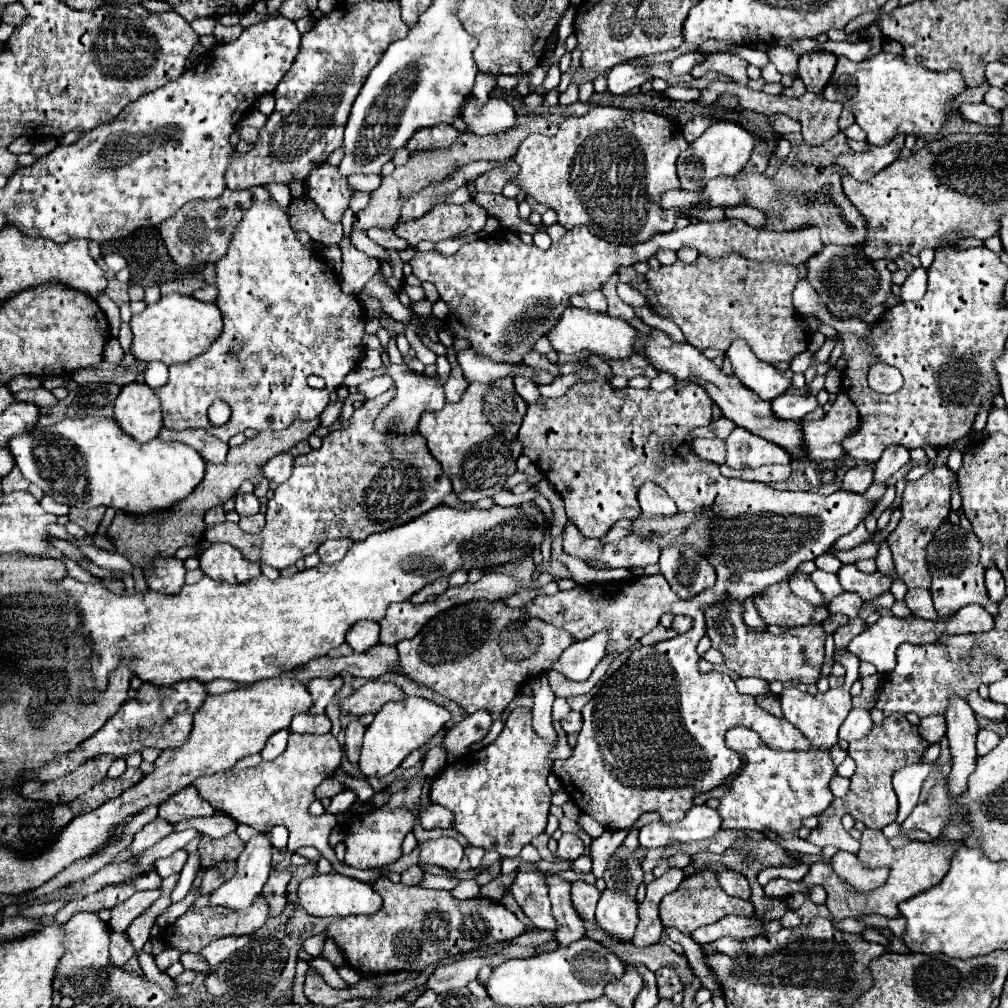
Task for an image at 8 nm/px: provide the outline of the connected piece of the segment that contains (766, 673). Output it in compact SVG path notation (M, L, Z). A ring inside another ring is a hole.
M741 600L711 604L711 608L705 610L705 622L707 622L707 636L711 638L713 648L725 654L727 668L739 676L755 676L767 682L797 680L803 684L815 684L821 676L821 666L823 666L823 656L825 656L825 638L827 638L821 624L789 628L787 632L779 636L773 636L769 632L753 634L743 624Z

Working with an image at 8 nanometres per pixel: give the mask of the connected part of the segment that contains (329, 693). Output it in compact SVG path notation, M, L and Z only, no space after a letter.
M335 676L333 680L327 678L315 678L307 684L311 698L313 698L313 708L311 714L323 714L325 706L335 698L335 694L339 692L339 688L343 686L343 680L339 676Z

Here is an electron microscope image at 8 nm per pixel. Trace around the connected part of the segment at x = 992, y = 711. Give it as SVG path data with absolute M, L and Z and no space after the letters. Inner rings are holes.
M977 690L975 692L969 692L967 702L975 710L977 716L985 716L985 718L991 718L991 720L1003 720L1003 712L1005 712L1003 706L997 706L991 700L983 700Z

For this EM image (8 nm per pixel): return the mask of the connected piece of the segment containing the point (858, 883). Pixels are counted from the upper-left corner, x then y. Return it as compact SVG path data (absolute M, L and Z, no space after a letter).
M837 852L829 866L855 892L871 892L889 878L889 868L867 868L855 854L849 852Z

